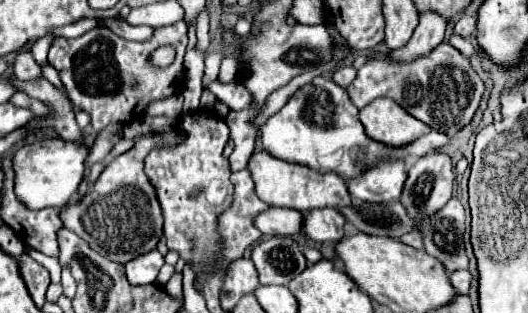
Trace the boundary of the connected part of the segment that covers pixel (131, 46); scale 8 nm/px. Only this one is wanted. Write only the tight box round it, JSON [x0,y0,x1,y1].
[48,21,188,131]

